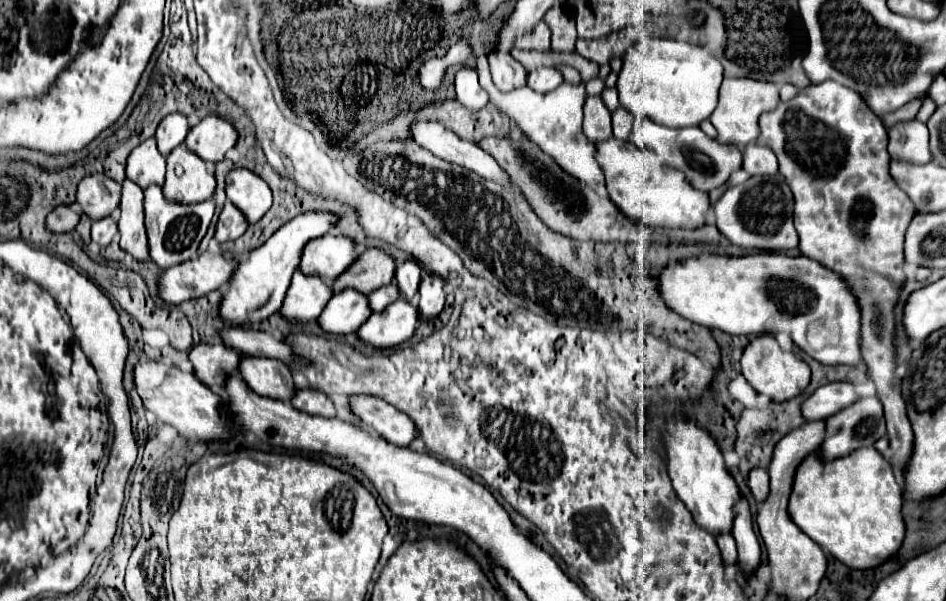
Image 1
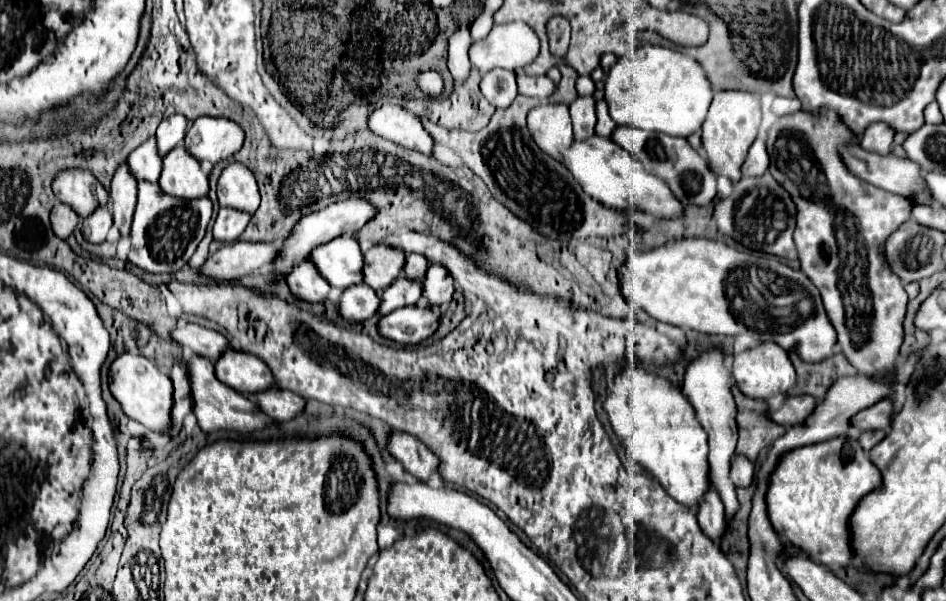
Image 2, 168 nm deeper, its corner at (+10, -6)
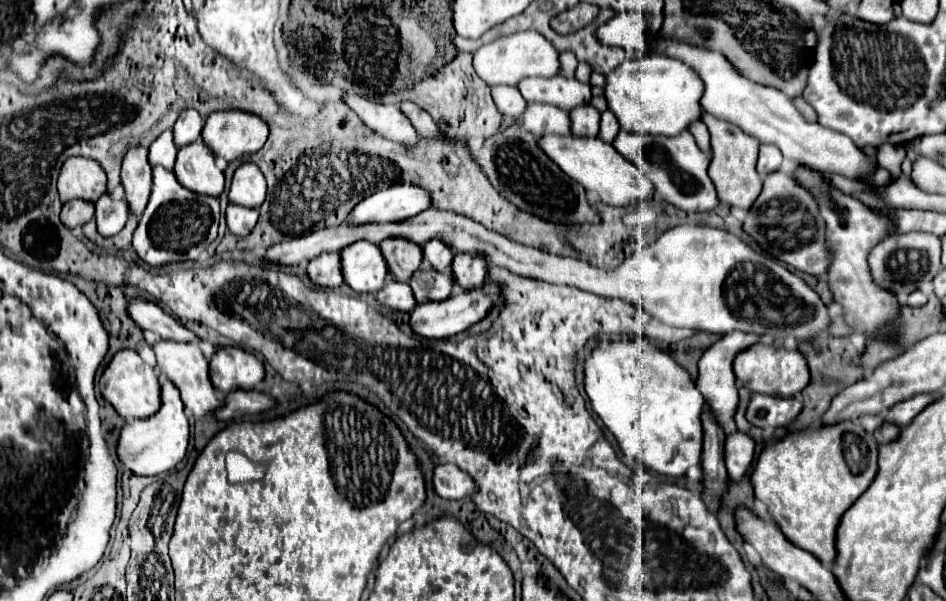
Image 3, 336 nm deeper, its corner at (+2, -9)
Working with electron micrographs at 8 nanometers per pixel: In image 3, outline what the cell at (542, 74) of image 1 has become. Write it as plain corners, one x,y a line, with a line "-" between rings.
563,75
551,77
551,79
541,79
541,77
529,77
523,79
517,89
521,91
523,99
531,103
549,103
557,105
565,111
577,107
577,105
587,105
591,99
591,87
587,83
577,81
575,77
567,79

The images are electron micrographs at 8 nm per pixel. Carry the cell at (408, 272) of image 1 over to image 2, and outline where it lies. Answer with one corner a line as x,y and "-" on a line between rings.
409,254
407,260
405,260
405,276
407,278
417,278
417,280
423,280
425,278
425,270
427,270
427,260
425,256
421,254

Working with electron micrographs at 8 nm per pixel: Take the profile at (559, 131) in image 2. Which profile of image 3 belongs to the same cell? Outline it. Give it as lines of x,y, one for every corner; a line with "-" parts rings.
527,105
523,115
523,127
535,137
547,133
569,135
569,113
553,105

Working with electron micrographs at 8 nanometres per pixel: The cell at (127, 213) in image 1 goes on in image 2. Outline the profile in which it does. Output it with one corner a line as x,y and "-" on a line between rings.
121,164
113,176
111,200
113,200
113,224
119,228
119,234
127,238
131,232
131,220
137,202
137,182
133,180
127,164

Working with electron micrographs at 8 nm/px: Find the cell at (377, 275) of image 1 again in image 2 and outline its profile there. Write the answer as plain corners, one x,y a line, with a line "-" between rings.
385,244
373,246
369,252
365,252
363,258
363,282
369,284
369,288
373,288
375,292
383,292
399,276
405,264
405,254

